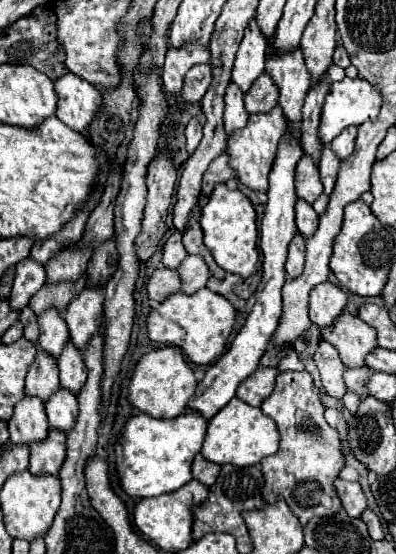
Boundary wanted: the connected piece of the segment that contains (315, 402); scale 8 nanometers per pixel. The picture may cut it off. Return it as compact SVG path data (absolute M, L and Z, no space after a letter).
M282 371L276 377L274 391L260 405L260 409L276 421L280 431L278 451L264 457L260 463L266 481L264 499L274 503L280 493L288 507L300 517L302 525L306 525L312 517L326 517L342 507L332 483L344 467L344 455L340 451L338 431L326 423L320 397L312 391L312 387L308 371Z

